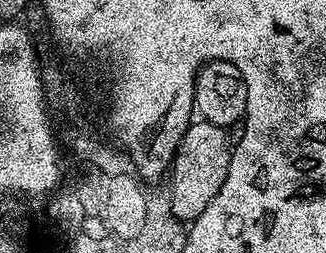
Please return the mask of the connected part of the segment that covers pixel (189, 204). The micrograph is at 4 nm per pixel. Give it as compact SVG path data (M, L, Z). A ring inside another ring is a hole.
M204 119L191 123L176 150L174 163L168 169L168 199L175 218L183 222L193 222L200 218L200 214L204 214L208 202L216 198L220 186L224 186L224 178L228 178L231 151L232 145L226 137L225 128Z

